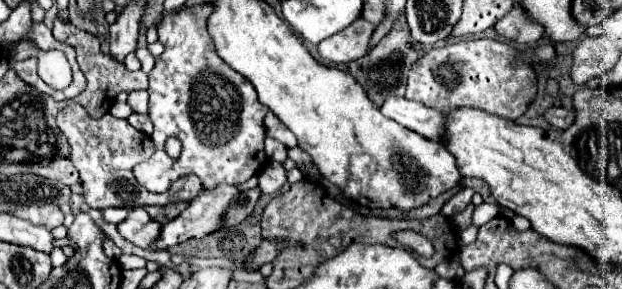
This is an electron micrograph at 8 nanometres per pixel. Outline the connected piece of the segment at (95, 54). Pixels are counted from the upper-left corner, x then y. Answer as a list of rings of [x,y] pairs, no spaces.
[[[59,17],[55,19],[55,27],[53,27],[53,35],[63,41],[63,43],[69,43],[75,51],[77,51],[77,63],[83,71],[83,75],[87,77],[87,89],[75,99],[75,103],[83,105],[93,117],[103,117],[105,113],[109,113],[111,105],[113,105],[113,99],[125,91],[125,93],[131,93],[135,89],[147,89],[147,75],[143,71],[135,71],[131,73],[123,63],[119,63],[117,59],[109,57],[109,55],[103,55],[101,49],[99,49],[99,39],[97,37],[81,37],[81,31],[71,25],[71,23],[65,23],[61,21]]]

